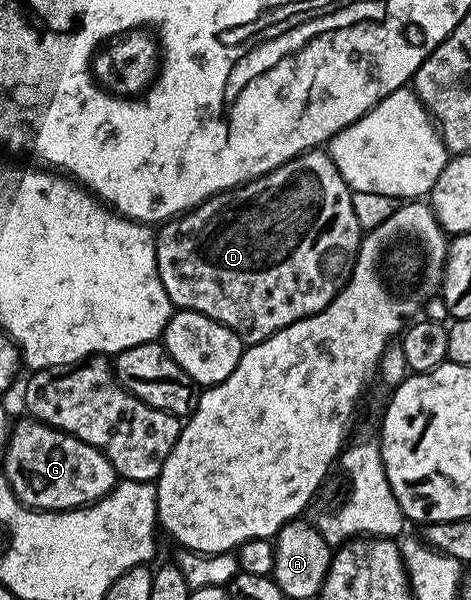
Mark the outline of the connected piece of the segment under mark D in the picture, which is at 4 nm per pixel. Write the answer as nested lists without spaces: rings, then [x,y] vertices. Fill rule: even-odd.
[[[313,150],[295,156],[290,162],[276,168],[264,176],[251,180],[231,192],[212,197],[205,204],[193,208],[174,220],[165,223],[155,233],[156,241],[156,265],[158,266],[158,278],[170,298],[173,309],[185,312],[197,312],[211,320],[217,320],[222,326],[226,326],[235,336],[239,336],[245,345],[257,344],[266,338],[270,338],[278,330],[290,326],[299,320],[305,320],[307,316],[313,316],[322,311],[335,298],[340,289],[348,283],[348,277],[352,274],[352,264],[356,261],[356,251],[360,248],[362,229],[354,214],[352,203],[353,191],[348,183],[338,174],[338,166],[334,166],[332,157],[324,150]]]

